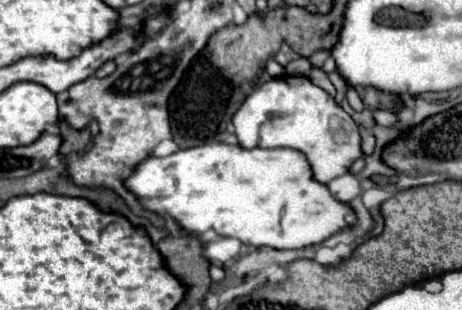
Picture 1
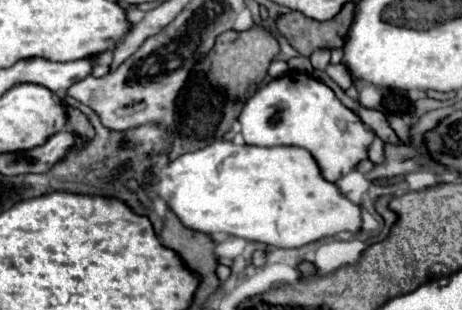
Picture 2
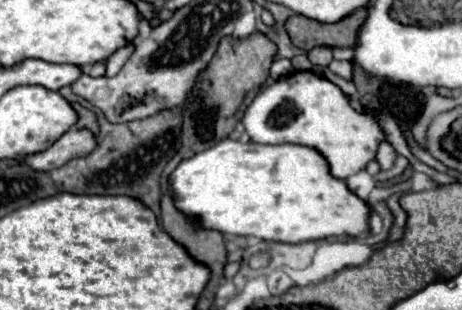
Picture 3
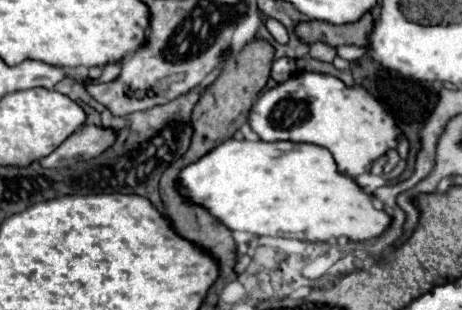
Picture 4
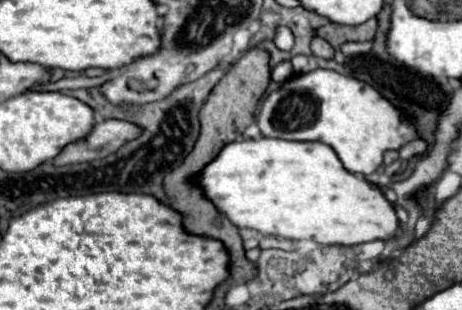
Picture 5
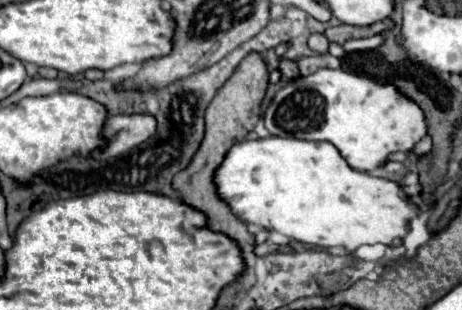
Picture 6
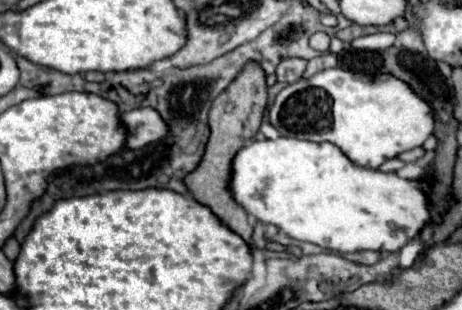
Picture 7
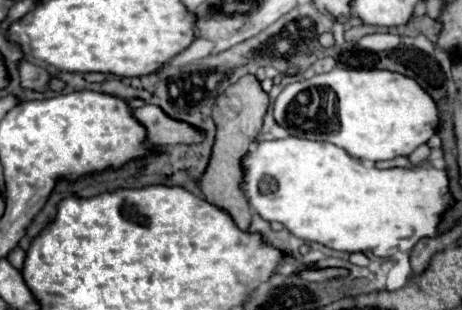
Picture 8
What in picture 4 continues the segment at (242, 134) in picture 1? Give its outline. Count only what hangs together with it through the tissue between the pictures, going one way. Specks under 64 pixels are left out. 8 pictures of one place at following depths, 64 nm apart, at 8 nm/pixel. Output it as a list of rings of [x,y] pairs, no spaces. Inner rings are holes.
[[[296,72],[286,82],[266,90],[252,106],[248,122],[266,142],[312,142],[328,148],[338,170],[352,178],[370,172],[372,162],[386,150],[396,148],[398,140],[404,138],[386,106],[366,88],[346,86],[340,78],[320,72]]]

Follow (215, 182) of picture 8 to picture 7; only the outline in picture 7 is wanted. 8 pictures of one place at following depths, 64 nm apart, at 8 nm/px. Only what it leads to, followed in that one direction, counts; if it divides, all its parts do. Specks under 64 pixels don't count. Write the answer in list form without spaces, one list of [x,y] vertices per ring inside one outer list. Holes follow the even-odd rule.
[[[248,64],[240,76],[214,100],[212,108],[210,108],[210,140],[206,146],[206,154],[200,162],[200,166],[186,176],[186,186],[192,192],[192,196],[210,206],[212,212],[228,226],[232,228],[236,234],[240,234],[248,244],[252,244],[250,236],[252,236],[252,224],[250,224],[250,216],[244,212],[244,208],[240,208],[240,204],[236,204],[236,200],[232,200],[232,192],[228,192],[228,176],[232,176],[232,156],[236,156],[236,152],[244,146],[246,136],[254,136],[262,124],[262,116],[266,110],[266,76],[260,70],[258,64]],[[232,102],[232,112],[224,110],[224,104]]]

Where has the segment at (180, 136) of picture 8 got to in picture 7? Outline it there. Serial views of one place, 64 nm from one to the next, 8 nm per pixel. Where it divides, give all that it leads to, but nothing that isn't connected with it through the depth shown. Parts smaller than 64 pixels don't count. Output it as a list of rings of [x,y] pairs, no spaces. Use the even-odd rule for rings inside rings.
[[[136,108],[128,112],[128,118],[122,118],[122,122],[130,130],[124,150],[144,148],[144,144],[164,140],[164,136],[168,136],[168,124],[160,120],[160,114],[154,108]]]

